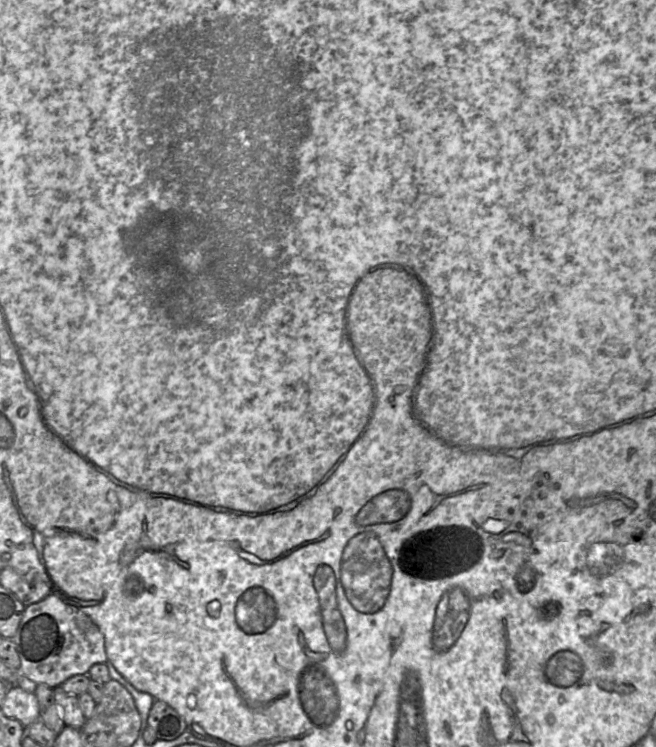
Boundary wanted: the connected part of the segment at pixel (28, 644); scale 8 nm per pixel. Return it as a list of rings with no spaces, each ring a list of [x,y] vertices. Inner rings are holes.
[[[53,593],[25,607],[17,632],[11,640],[16,644],[20,658],[19,673],[29,686],[45,684],[55,689],[70,677],[88,674],[93,665],[108,661],[105,639],[97,625]]]

